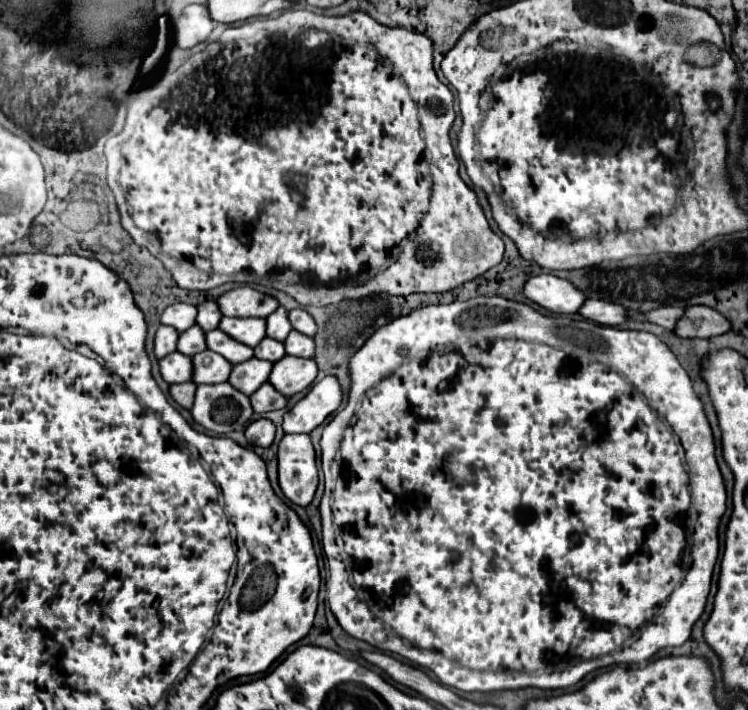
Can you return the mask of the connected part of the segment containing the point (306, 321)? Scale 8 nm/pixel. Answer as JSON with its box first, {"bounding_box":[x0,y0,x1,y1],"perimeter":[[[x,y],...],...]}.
{"bounding_box":[290,309,316,337],"perimeter":[[[292,309],[290,311],[290,321],[292,327],[304,335],[314,337],[316,335],[316,321],[312,319],[310,313],[306,313],[306,309]]]}

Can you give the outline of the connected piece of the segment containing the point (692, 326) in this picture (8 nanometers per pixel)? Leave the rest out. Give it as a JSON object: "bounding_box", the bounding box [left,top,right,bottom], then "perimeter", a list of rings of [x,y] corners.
{"bounding_box":[674,305,732,337],"perimeter":[[[696,305],[686,309],[674,333],[680,337],[714,337],[730,329],[732,323],[722,313],[716,313],[716,309],[708,309],[708,305]]]}

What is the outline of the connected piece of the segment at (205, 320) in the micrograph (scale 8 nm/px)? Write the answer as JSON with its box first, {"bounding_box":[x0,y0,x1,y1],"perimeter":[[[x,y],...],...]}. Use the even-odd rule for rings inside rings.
{"bounding_box":[196,301,222,331],"perimeter":[[[204,301],[198,305],[198,317],[196,317],[196,323],[204,329],[204,331],[212,331],[218,327],[222,319],[222,313],[220,313],[220,307],[216,305],[216,301]]]}

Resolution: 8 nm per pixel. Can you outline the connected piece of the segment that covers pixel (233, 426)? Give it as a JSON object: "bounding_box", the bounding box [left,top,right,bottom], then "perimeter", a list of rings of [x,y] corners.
{"bounding_box":[192,381,250,435],"perimeter":[[[228,381],[220,385],[200,385],[196,389],[192,417],[208,431],[228,435],[250,421],[250,397],[238,393],[238,389],[234,389]]]}

